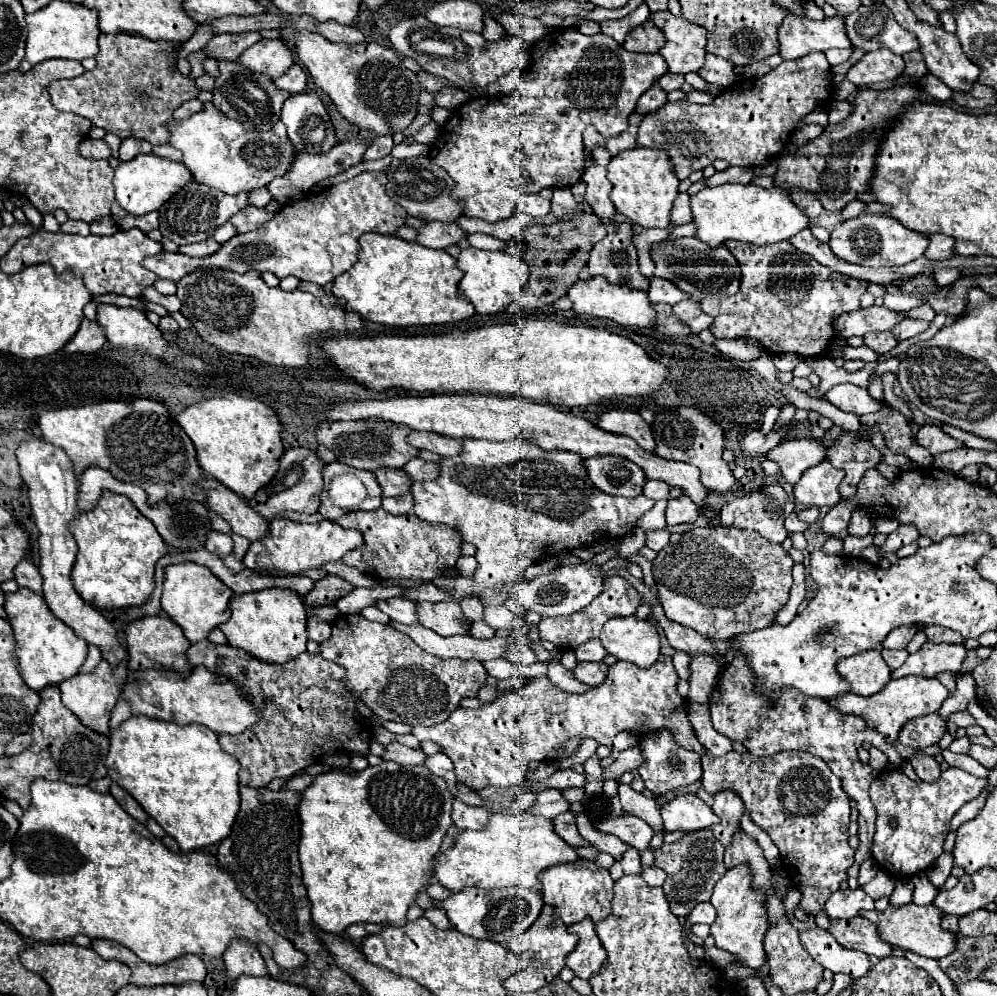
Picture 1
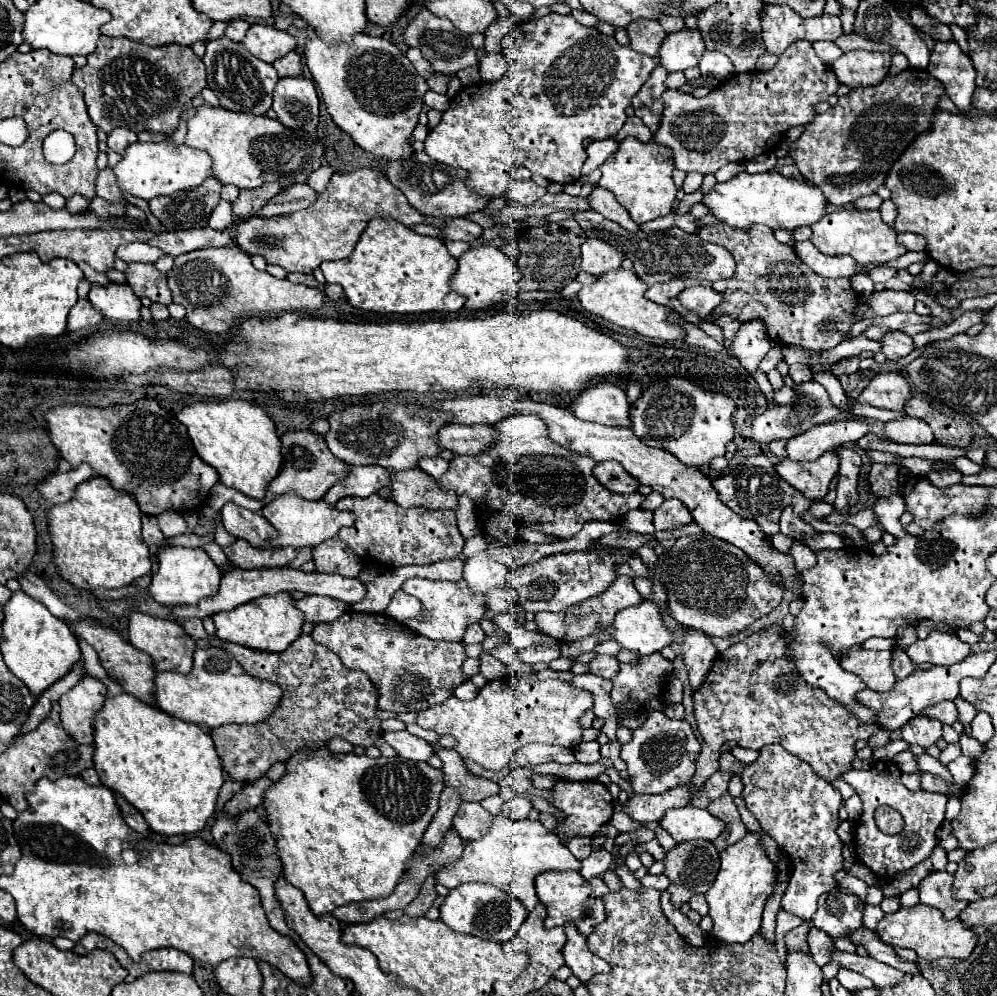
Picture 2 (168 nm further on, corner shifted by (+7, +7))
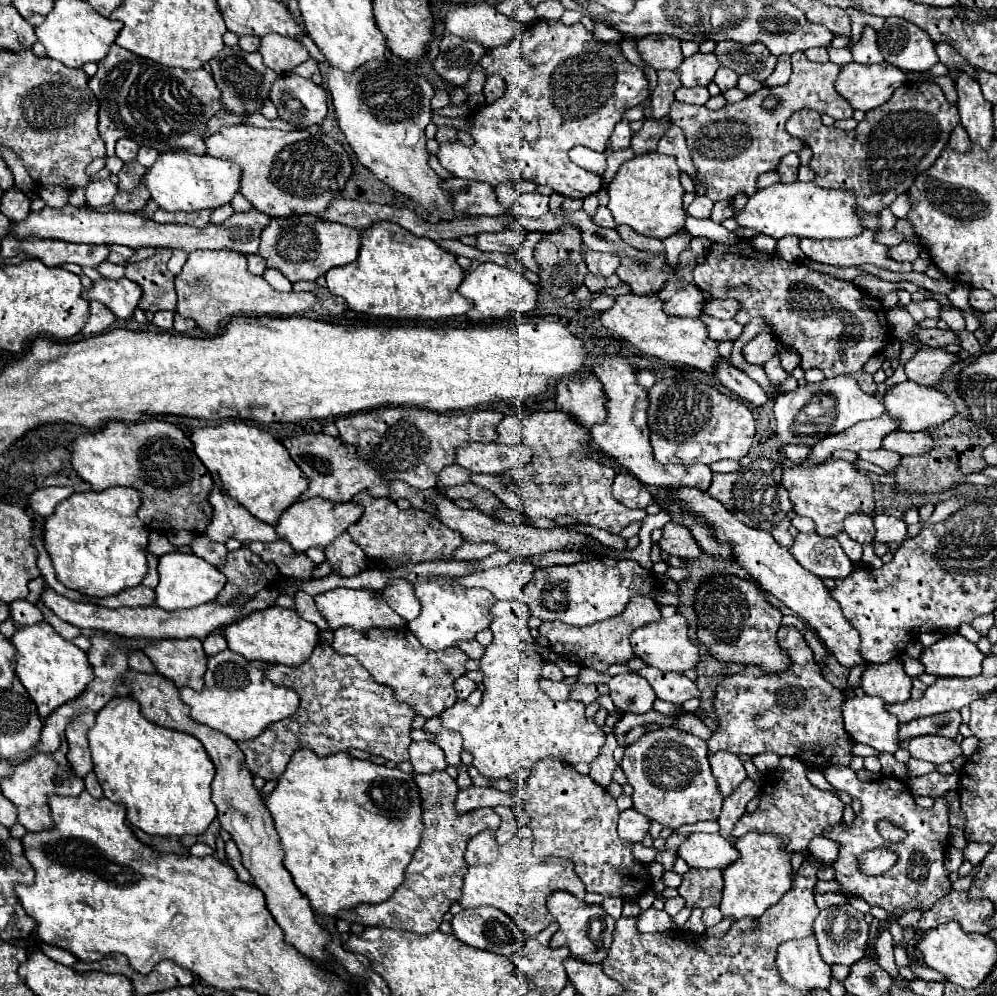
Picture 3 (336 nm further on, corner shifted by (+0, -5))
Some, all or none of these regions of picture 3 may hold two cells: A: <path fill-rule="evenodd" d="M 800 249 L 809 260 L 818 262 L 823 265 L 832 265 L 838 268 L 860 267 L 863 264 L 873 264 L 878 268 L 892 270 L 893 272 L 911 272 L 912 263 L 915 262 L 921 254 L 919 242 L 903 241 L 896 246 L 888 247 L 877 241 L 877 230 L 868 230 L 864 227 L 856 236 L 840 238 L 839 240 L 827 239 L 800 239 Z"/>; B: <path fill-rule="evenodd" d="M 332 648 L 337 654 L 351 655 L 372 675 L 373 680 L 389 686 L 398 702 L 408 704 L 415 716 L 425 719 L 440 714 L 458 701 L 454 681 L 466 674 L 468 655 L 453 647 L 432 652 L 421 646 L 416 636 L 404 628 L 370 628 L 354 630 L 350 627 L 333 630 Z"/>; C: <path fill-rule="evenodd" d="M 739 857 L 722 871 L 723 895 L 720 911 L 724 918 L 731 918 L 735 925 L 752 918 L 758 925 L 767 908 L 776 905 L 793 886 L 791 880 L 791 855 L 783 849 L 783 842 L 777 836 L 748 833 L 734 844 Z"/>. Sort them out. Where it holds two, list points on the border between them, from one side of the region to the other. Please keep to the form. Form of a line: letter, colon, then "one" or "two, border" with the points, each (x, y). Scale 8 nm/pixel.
A: two, border (889, 247), (888, 254), (894, 259), (911, 263)
B: one
C: one

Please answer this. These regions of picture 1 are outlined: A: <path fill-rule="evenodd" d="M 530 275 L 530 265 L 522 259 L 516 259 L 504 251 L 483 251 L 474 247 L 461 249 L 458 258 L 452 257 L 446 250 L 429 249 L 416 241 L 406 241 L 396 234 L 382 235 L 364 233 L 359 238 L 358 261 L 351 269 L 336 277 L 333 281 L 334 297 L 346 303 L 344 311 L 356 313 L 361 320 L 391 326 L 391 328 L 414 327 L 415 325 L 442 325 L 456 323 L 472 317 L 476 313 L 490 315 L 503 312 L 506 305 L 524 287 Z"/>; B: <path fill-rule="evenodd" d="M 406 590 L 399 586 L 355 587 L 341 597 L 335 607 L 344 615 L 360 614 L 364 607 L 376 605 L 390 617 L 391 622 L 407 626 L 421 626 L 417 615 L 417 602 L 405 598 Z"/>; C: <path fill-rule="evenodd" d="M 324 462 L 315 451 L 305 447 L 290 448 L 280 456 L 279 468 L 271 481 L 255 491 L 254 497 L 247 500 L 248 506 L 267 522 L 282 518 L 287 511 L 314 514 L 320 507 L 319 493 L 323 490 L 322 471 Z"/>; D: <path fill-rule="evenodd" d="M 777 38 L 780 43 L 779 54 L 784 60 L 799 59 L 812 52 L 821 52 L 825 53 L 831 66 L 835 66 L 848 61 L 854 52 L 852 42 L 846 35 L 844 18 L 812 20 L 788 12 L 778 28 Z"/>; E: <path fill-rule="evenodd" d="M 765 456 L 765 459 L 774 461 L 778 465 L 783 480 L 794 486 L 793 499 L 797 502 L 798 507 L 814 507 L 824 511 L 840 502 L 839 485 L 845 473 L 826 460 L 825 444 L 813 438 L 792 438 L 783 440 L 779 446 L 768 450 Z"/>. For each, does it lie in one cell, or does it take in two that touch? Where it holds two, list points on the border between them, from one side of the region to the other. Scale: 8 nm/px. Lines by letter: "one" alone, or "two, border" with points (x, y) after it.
A: two, border (457, 258), (456, 265), (462, 273), (457, 285), (457, 292), (473, 306), (475, 311)
B: two, border (404, 596), (386, 597), (374, 604)
C: one
D: two, border (852, 47), (830, 48), (824, 52)
E: two, border (825, 459), (810, 466), (794, 485)

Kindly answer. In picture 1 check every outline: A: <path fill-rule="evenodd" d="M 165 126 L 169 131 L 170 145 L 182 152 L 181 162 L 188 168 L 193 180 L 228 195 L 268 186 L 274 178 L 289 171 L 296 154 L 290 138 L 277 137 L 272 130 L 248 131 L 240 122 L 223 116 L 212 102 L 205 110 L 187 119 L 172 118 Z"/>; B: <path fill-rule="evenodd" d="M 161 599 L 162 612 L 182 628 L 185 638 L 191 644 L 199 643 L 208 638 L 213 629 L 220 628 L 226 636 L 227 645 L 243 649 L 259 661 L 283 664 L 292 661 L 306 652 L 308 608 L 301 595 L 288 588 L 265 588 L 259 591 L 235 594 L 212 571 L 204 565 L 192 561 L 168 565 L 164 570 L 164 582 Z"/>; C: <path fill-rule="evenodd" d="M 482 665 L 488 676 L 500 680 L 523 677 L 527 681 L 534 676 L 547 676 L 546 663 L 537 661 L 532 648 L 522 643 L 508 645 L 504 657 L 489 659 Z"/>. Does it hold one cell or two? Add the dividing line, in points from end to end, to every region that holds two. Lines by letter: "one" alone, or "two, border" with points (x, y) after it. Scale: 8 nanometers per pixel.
A: one
B: two, border (234, 593), (228, 601), (229, 616), (218, 627)
C: two, border (503, 658), (518, 664), (529, 664), (536, 661)

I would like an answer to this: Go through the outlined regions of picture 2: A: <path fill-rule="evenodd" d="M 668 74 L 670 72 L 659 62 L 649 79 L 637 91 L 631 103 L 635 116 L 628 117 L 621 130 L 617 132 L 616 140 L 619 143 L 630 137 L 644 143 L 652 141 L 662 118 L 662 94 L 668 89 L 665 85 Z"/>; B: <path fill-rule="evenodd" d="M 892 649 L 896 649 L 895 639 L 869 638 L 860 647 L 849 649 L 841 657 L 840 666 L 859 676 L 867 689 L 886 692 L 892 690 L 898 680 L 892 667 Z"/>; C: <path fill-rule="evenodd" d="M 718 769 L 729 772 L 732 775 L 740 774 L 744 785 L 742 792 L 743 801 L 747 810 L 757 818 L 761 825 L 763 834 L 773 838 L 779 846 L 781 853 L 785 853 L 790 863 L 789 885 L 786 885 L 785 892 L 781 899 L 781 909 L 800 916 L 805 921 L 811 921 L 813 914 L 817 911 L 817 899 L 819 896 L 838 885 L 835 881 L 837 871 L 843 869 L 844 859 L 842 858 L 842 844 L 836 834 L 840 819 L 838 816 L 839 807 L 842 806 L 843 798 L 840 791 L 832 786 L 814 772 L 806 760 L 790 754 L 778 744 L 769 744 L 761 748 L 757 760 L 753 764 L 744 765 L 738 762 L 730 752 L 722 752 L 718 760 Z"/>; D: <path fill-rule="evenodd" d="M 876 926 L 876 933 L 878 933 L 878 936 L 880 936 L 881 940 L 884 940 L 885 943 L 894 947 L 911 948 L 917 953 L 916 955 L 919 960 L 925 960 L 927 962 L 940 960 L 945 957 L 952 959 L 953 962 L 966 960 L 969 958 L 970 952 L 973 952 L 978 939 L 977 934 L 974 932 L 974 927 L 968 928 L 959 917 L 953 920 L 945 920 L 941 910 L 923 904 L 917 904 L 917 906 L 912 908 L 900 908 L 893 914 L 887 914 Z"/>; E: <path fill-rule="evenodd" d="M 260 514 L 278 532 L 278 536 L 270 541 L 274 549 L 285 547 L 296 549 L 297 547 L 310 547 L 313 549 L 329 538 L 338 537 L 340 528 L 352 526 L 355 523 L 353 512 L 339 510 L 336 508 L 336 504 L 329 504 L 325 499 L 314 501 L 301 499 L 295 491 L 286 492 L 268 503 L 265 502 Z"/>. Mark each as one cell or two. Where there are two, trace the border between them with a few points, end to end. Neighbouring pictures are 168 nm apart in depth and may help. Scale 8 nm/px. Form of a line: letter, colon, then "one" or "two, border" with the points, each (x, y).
A: two, border (635, 116), (645, 125), (654, 134)
B: two, border (859, 647), (873, 650), (891, 650)
C: one
D: one
E: one

